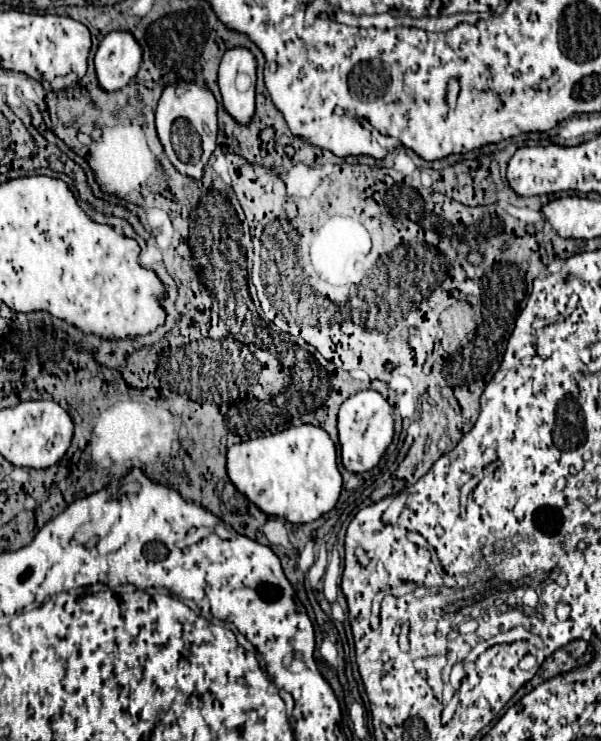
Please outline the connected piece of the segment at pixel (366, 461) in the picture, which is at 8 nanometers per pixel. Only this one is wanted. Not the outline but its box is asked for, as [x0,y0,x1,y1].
[338,389,394,473]

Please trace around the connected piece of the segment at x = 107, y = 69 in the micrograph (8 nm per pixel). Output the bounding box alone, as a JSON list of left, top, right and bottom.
[94,31,142,91]

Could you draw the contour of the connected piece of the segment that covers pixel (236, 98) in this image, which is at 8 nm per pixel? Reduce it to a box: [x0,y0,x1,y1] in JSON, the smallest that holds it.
[218,49,256,125]

